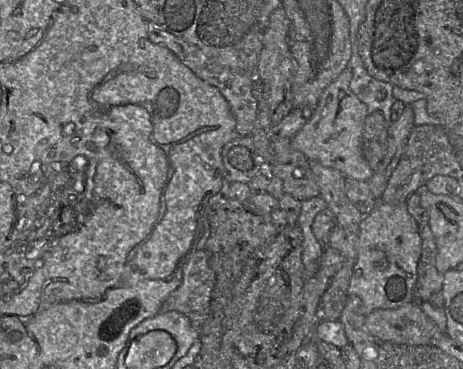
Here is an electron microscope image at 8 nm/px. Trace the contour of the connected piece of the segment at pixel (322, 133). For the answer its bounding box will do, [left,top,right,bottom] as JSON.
[291,68,374,182]

